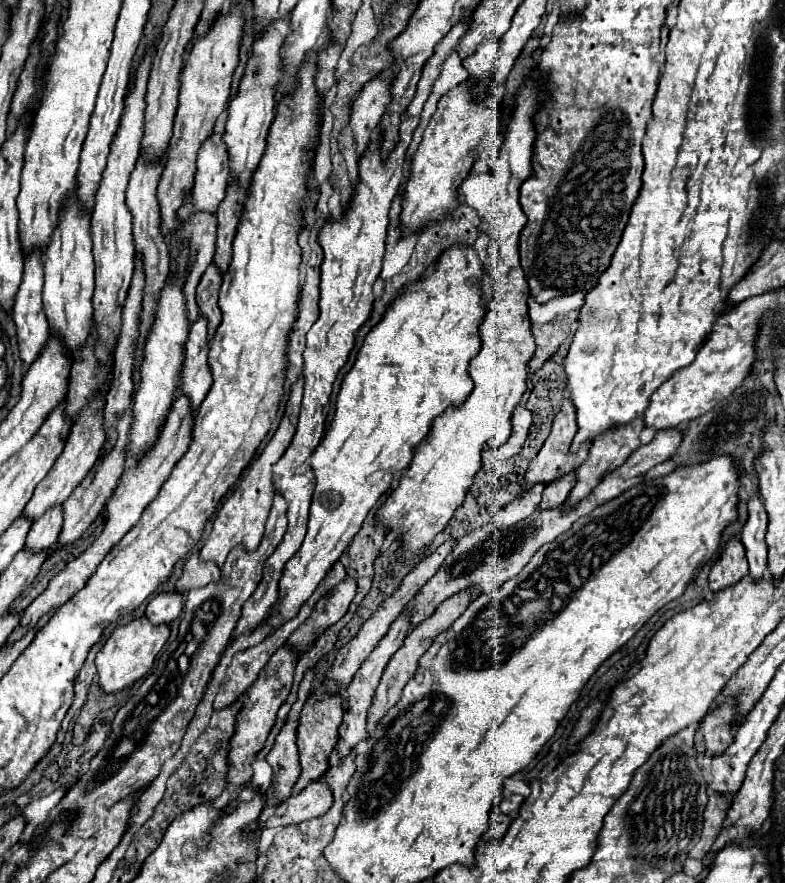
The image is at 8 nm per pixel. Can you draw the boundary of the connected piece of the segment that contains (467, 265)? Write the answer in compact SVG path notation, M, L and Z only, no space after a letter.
M454 246L450 250L446 250L438 264L426 274L422 276L416 284L412 284L410 288L406 288L404 296L398 298L390 308L388 312L384 314L384 318L368 332L366 340L364 340L364 346L360 348L358 352L358 360L356 364L352 366L352 370L344 376L344 382L342 382L342 388L340 388L340 394L338 394L338 402L336 402L336 414L334 414L334 420L330 424L330 430L326 432L322 444L316 448L316 452L312 454L312 468L314 468L314 476L316 476L316 488L314 488L314 496L312 496L312 506L310 506L310 520L308 520L308 532L306 532L306 538L298 550L298 554L294 554L292 560L288 560L286 568L284 568L284 574L282 574L282 580L280 580L280 600L276 602L276 606L272 608L272 612L268 614L268 618L264 620L268 626L272 626L274 630L288 622L292 616L296 616L296 612L300 610L300 606L312 596L312 592L316 590L316 586L320 584L320 580L330 572L330 568L336 564L336 560L348 550L348 546L352 544L354 536L360 532L362 528L362 522L366 520L370 508L378 502L378 498L392 486L394 480L398 480L402 476L402 472L408 468L410 460L412 460L412 452L414 448L424 440L424 436L430 432L432 428L432 420L436 416L440 416L448 406L458 406L460 402L466 400L466 396L472 392L472 380L468 376L468 360L472 360L480 348L482 348L482 342L480 342L480 324L486 316L486 306L484 306L484 296L482 296L482 260L478 258L478 254L468 248L468 246Z

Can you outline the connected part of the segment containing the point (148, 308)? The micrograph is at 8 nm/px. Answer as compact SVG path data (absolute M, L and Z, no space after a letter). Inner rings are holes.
M164 158L160 160L160 164L146 164L140 160L134 172L130 174L130 184L126 192L126 204L128 204L128 210L132 212L134 250L140 252L140 258L144 264L144 276L146 276L144 308L140 314L140 328L138 328L138 340L136 340L136 368L132 376L134 386L140 382L140 352L144 352L144 336L148 336L148 328L152 328L152 296L156 296L156 292L164 288L164 280L168 280L168 272L170 272L170 256L168 256L166 240L160 236L160 208L156 200L156 188L158 188L162 170L164 170Z

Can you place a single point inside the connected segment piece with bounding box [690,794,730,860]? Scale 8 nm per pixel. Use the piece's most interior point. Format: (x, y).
(717, 805)

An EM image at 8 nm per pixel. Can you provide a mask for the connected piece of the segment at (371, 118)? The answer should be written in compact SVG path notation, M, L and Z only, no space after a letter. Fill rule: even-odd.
M382 72L376 80L368 82L364 90L358 94L358 98L352 104L350 114L350 128L356 140L356 154L358 158L366 152L366 146L372 138L372 132L378 128L386 106L390 102L390 80L392 76L388 72Z

